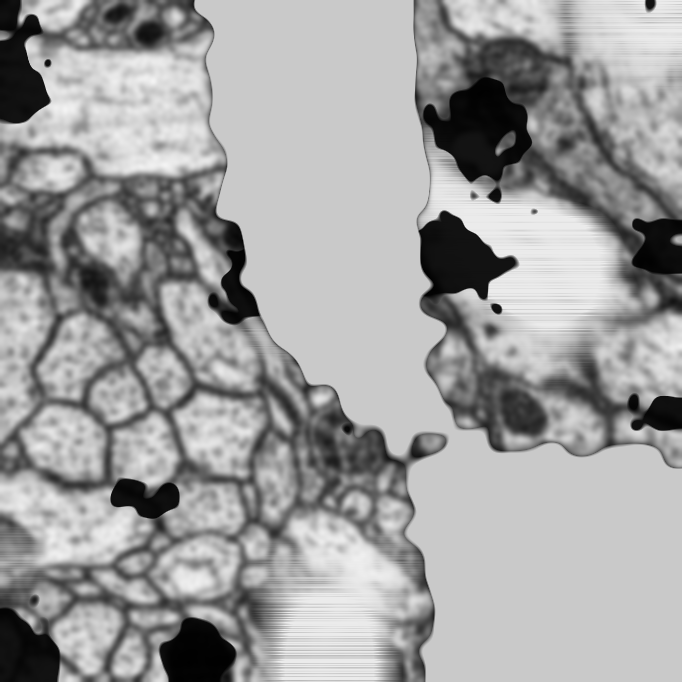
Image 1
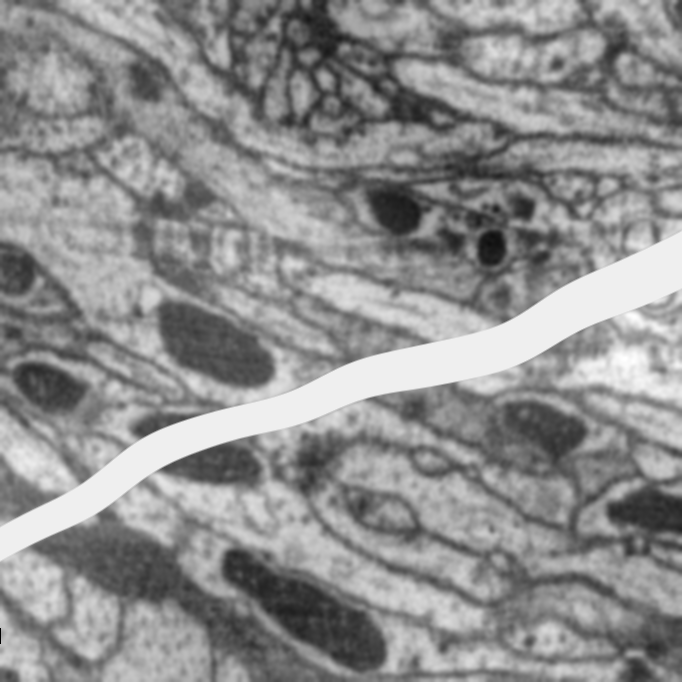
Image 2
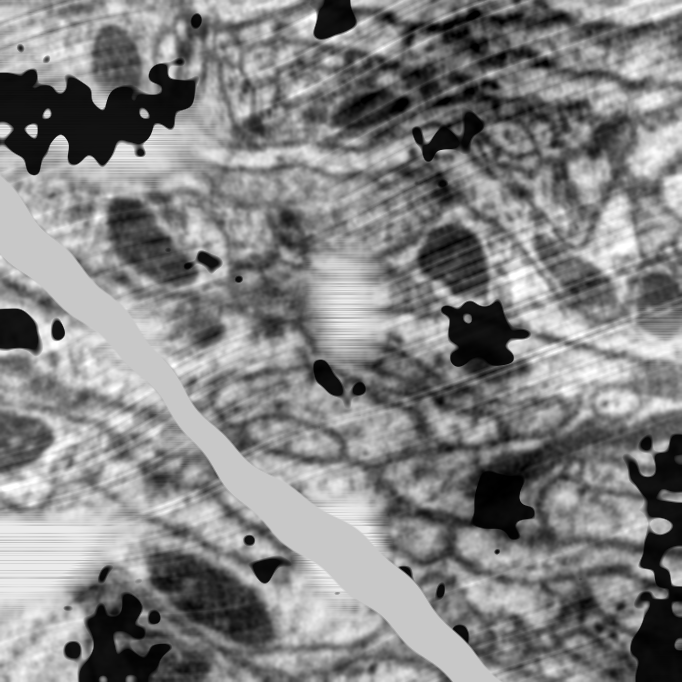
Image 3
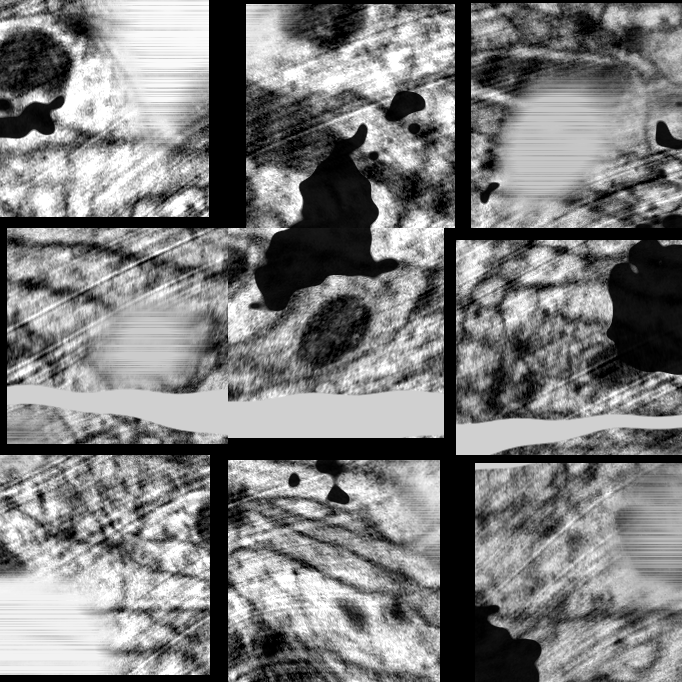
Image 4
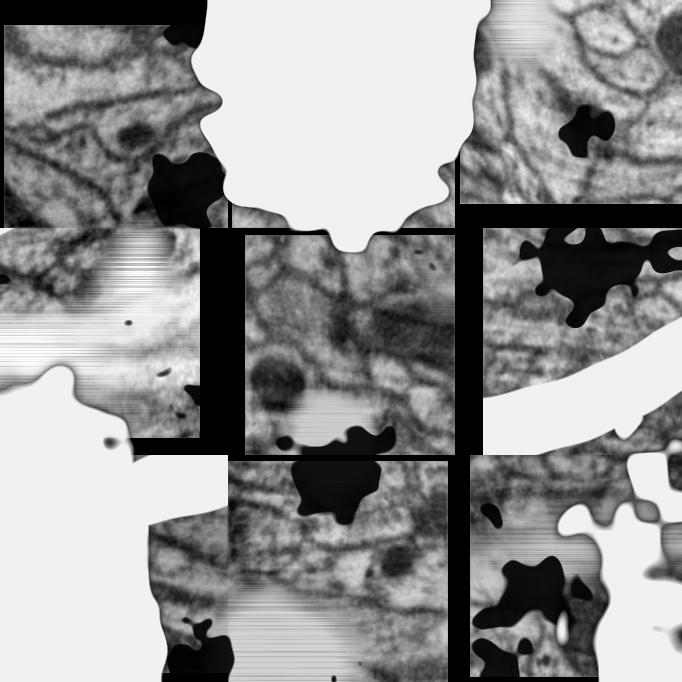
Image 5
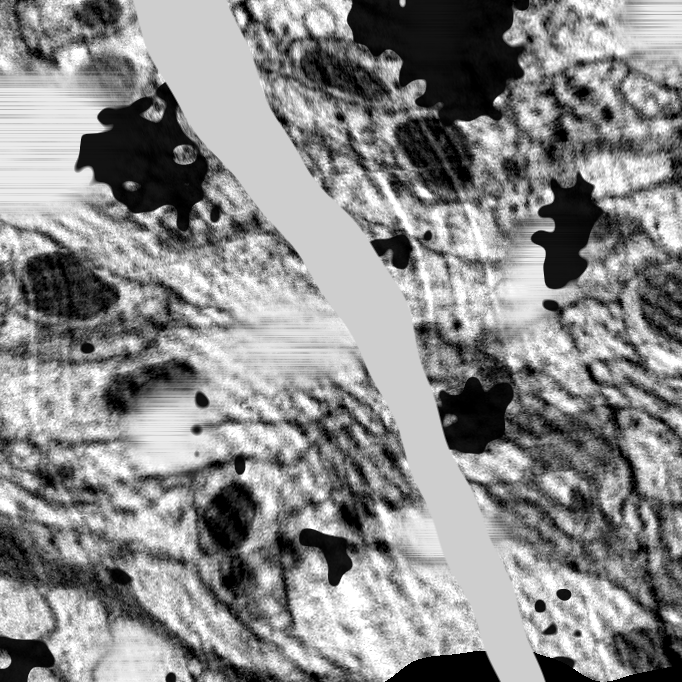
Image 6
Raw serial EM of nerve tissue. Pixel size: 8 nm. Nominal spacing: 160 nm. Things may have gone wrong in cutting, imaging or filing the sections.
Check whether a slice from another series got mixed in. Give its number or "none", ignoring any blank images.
1

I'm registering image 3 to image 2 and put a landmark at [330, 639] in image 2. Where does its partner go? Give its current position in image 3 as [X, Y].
[228, 620]

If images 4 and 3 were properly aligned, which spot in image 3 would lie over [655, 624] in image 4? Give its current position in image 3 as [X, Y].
[95, 356]

